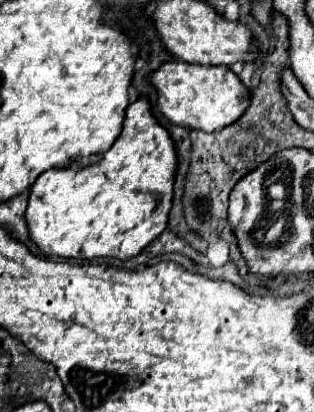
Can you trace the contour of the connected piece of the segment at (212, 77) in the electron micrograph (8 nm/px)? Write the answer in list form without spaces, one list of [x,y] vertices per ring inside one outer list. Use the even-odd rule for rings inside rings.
[[[168,61],[158,71],[150,75],[152,85],[158,91],[158,111],[176,125],[200,129],[206,133],[220,131],[238,117],[250,105],[250,93],[244,83],[230,71],[230,67],[212,67],[212,65],[192,65],[184,61]]]

